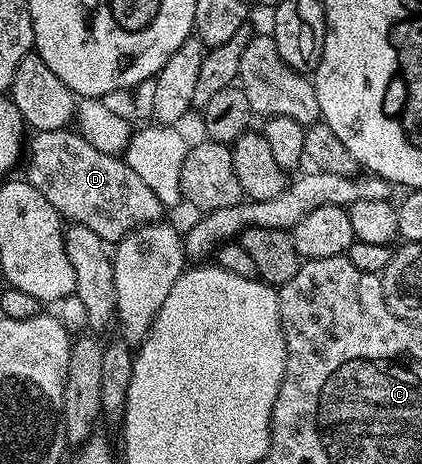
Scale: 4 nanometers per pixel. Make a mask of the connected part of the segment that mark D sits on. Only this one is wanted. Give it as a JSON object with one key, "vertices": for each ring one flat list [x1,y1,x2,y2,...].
{"vertices":[[74,129,34,131,25,146,25,166,26,162,25,181,57,208,60,218,85,224,109,244,118,242,136,226,164,217,161,200,122,157,99,152]]}

